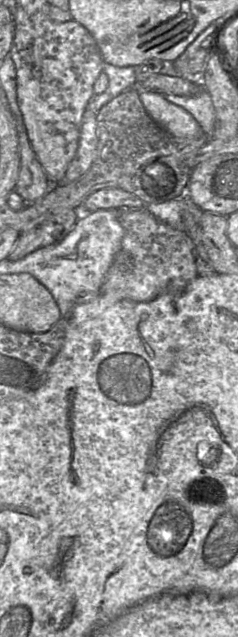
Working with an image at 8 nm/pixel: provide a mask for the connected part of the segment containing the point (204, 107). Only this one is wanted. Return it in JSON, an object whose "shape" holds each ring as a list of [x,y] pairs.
{"shape":[[[206,90],[197,96],[163,94],[165,99],[187,110],[199,123],[202,130],[211,137],[216,123],[216,112],[211,97]]]}

